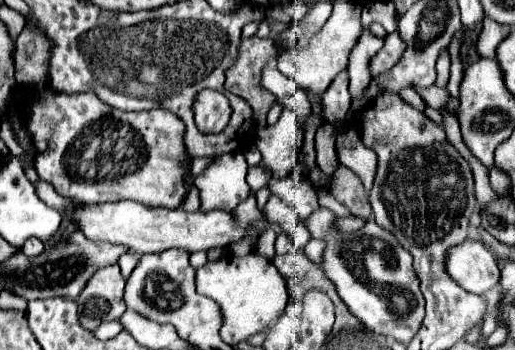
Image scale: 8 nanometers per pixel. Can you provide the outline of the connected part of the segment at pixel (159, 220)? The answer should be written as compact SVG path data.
M118 201L104 205L84 205L70 213L80 231L98 241L120 243L130 247L134 253L160 253L172 247L186 251L208 251L214 247L226 247L244 235L256 235L254 229L240 229L232 221L232 213L228 211L210 211L210 213L188 213L184 209L168 209L168 207L148 207L136 201Z

